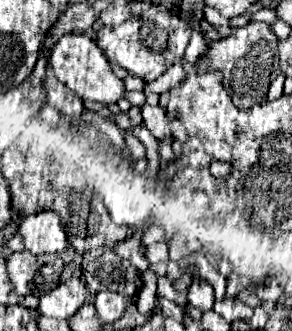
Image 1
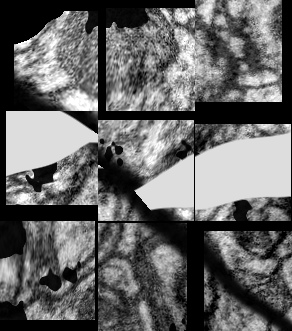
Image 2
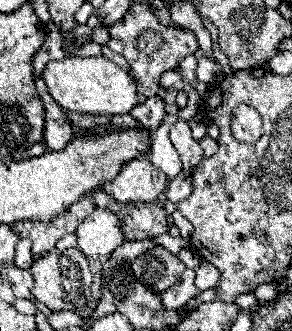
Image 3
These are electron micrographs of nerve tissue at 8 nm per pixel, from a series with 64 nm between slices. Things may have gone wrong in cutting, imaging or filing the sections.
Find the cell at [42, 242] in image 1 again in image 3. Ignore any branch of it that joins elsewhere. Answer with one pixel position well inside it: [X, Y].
[99, 233]

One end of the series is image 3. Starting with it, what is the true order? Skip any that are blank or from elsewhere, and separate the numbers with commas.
3, 2, 1

